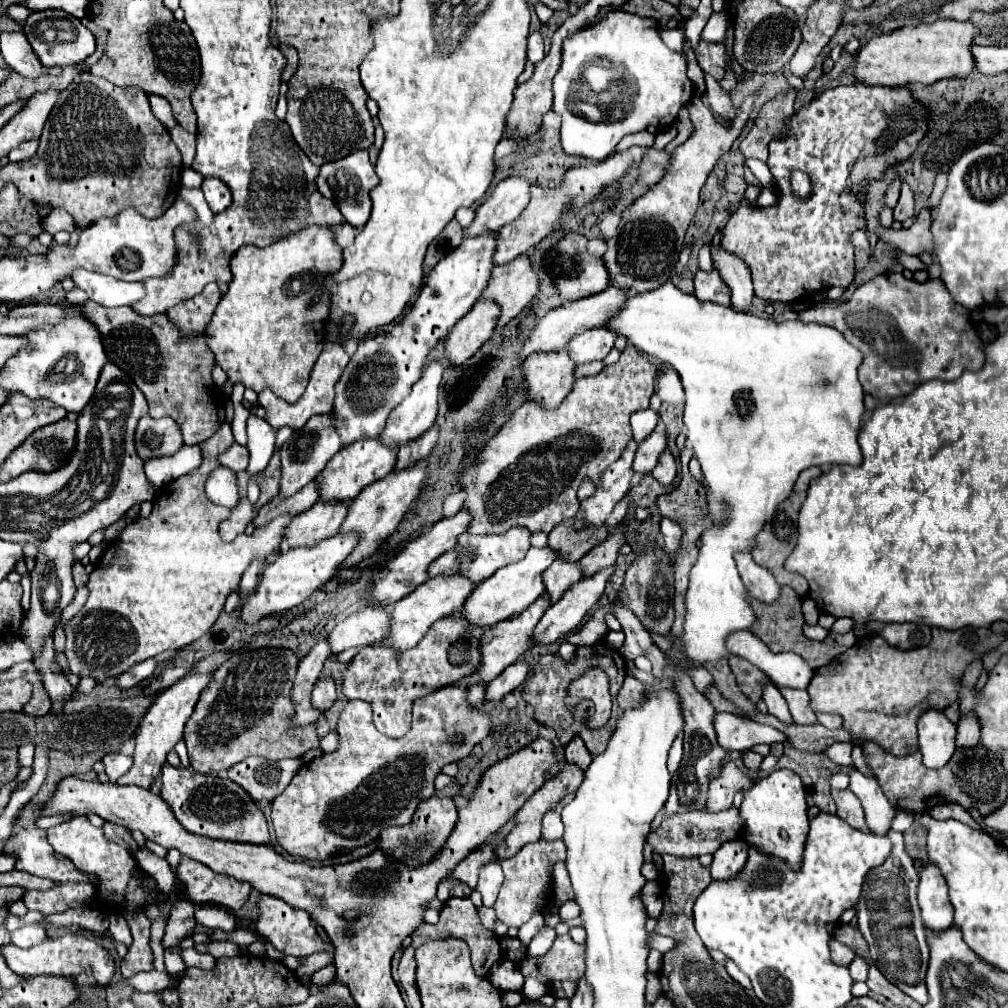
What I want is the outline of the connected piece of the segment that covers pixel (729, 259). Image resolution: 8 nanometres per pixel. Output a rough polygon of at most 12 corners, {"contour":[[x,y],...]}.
{"contour":[[711,247],[713,265],[731,289],[731,305],[753,303],[749,265]]}

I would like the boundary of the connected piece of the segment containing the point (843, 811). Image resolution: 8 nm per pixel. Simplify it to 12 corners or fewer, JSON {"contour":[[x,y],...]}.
{"contour":[[849,788],[832,790],[836,815],[867,831],[864,810]]}

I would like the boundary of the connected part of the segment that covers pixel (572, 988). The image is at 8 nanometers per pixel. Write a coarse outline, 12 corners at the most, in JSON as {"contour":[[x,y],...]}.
{"contour":[[564,981],[551,992],[555,998],[570,999],[576,991],[577,983]]}

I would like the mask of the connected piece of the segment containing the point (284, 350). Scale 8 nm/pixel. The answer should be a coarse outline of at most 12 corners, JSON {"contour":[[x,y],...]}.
{"contour":[[309,225],[241,247],[207,329],[231,385],[303,395],[343,265]]}

